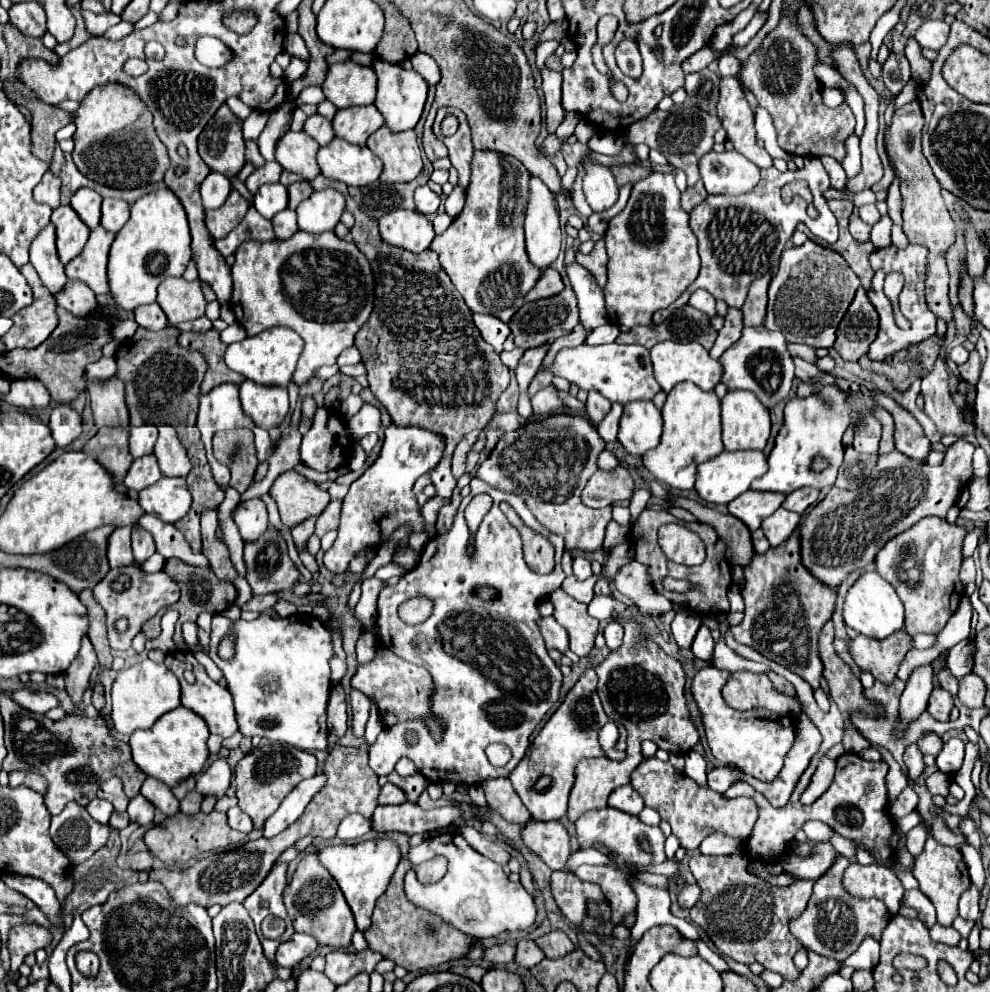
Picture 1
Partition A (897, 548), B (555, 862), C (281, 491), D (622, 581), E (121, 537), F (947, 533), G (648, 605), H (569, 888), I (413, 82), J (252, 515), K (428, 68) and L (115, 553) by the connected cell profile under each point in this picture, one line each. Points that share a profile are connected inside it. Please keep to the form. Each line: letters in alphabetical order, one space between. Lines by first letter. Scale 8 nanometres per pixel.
A F
B
C
D G
E L
H
I
J
K

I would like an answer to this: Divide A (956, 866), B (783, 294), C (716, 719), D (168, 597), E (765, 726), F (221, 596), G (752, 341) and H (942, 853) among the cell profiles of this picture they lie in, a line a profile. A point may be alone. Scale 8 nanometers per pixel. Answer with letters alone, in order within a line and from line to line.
A H
B
C E
D
F
G

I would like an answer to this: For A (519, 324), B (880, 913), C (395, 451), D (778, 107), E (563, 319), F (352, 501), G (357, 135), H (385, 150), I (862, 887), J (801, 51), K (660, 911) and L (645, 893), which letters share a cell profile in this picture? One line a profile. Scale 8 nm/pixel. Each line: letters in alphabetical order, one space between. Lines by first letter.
A E
B
C F
D J
G
H
I
K L

